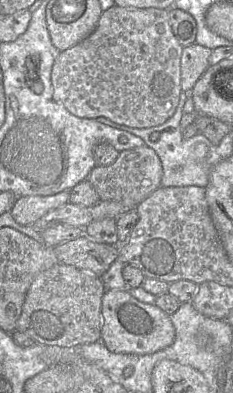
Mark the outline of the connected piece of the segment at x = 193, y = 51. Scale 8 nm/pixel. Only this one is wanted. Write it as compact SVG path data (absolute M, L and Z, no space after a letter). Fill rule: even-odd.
M196 43L183 48L181 55L181 88L184 93L191 92L210 66L212 50Z

